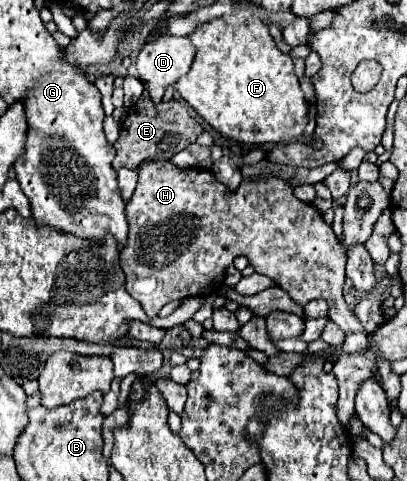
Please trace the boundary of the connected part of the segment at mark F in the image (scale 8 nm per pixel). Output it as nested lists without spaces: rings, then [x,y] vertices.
[[[220,16],[220,20],[212,20],[212,24],[202,24],[190,34],[190,40],[198,52],[190,72],[180,78],[174,88],[216,132],[242,144],[296,142],[302,136],[308,124],[308,102],[294,74],[294,62],[288,54],[278,50],[260,20],[248,20],[248,16]]]

